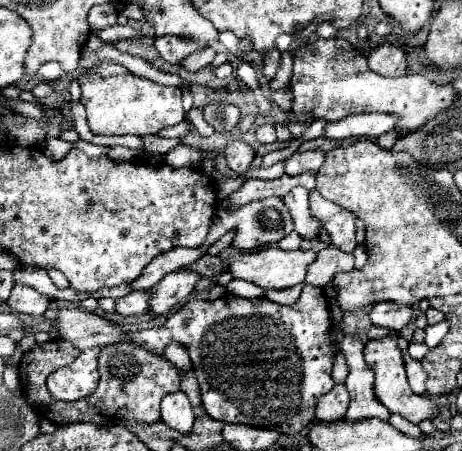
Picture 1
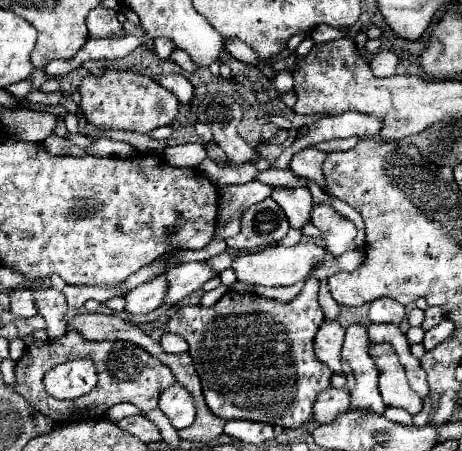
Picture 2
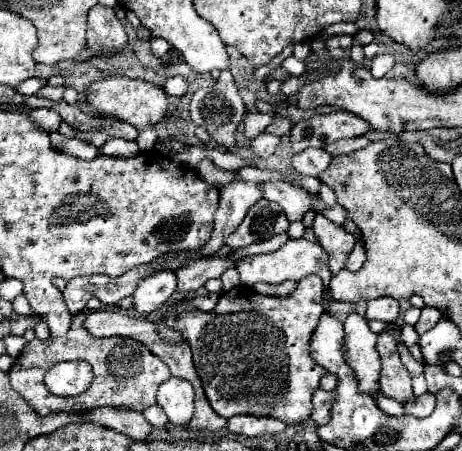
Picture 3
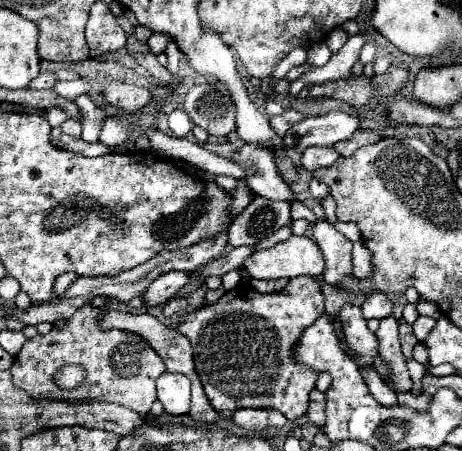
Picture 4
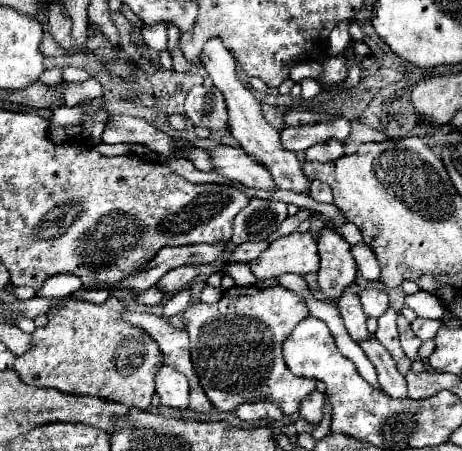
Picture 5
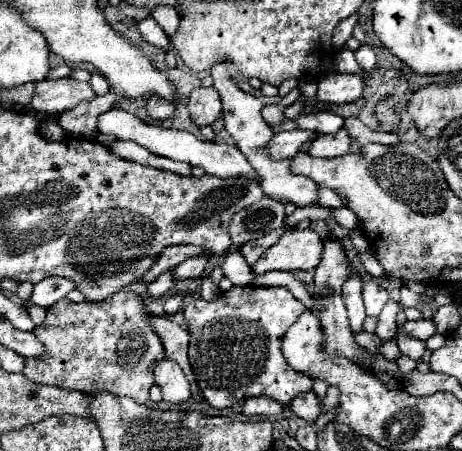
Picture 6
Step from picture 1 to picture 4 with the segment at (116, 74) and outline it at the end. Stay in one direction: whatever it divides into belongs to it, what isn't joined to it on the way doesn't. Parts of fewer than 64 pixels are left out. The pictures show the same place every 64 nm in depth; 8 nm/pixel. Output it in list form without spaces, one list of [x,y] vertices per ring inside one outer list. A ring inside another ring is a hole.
[[[110,82],[104,86],[104,98],[118,110],[138,112],[144,106],[152,102],[152,94],[146,88],[134,86],[134,84],[122,84],[122,82]]]

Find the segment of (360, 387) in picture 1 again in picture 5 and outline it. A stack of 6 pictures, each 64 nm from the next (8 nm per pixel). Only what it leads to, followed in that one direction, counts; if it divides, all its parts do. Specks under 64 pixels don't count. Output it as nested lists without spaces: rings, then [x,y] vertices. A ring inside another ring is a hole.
[[[346,290],[342,294],[342,298],[338,300],[338,308],[340,308],[340,316],[342,316],[344,326],[346,326],[348,334],[352,336],[352,340],[356,340],[356,342],[366,340],[370,334],[366,330],[366,314],[362,310],[360,296],[352,290]]]

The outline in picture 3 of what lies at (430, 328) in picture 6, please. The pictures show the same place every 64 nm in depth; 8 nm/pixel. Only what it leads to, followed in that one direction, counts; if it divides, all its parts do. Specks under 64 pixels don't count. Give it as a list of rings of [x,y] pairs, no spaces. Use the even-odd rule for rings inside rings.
[[[422,308],[422,314],[420,314],[420,320],[418,320],[418,324],[414,326],[416,328],[416,332],[422,336],[424,332],[428,332],[438,320],[442,318],[442,314],[440,314],[440,310],[436,310],[436,308]]]

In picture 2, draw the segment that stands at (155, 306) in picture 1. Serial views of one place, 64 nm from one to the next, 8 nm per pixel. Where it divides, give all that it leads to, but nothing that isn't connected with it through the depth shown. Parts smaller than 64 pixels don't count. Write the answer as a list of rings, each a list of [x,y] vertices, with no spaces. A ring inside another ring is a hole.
[[[190,262],[190,264],[182,264],[182,266],[168,270],[166,276],[170,284],[166,304],[178,304],[188,294],[202,288],[202,284],[210,280],[212,276],[216,276],[216,272],[212,270],[208,262]]]

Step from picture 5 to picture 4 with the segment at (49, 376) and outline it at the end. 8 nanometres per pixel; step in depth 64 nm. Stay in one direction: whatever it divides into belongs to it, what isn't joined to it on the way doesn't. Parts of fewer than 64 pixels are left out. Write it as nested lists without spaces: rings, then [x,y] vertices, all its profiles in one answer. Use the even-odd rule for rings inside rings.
[[[90,302],[80,306],[72,318],[64,320],[62,328],[52,328],[48,334],[38,334],[28,340],[12,366],[14,384],[34,396],[48,396],[54,400],[102,400],[128,406],[142,416],[148,414],[156,400],[156,378],[166,372],[164,362],[150,348],[146,340],[140,340],[134,332],[104,332],[100,328],[100,316],[106,310],[92,306]],[[64,366],[82,366],[86,378],[80,386],[64,390],[56,384],[54,374]]]

